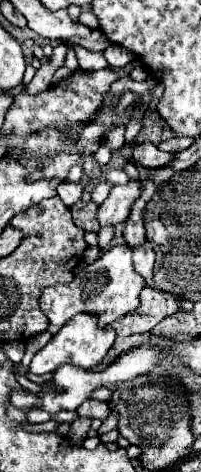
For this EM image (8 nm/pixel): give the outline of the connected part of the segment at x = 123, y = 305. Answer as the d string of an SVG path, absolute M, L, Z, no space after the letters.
M116 245L108 249L102 257L98 257L94 263L86 265L80 275L74 277L72 283L56 283L44 289L40 295L40 307L44 309L46 317L50 319L48 331L54 335L58 329L72 319L76 313L96 313L98 325L106 327L108 323L116 321L118 317L134 311L140 305L140 291L144 289L146 281L142 275L134 271L132 263L132 247L130 245Z

